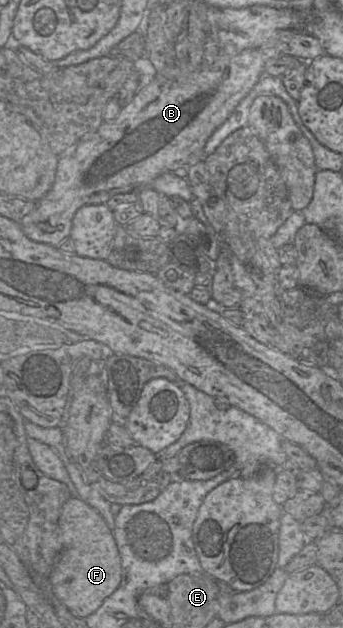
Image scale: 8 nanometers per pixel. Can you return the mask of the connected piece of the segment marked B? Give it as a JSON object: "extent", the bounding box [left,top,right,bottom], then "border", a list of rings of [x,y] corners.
{"extent":[19,31,324,247],"border":[[[282,31],[275,34],[269,44],[262,48],[246,49],[237,54],[227,54],[221,52],[215,62],[210,67],[199,67],[195,71],[183,71],[177,64],[173,68],[166,68],[157,74],[148,84],[142,85],[133,99],[127,104],[123,105],[118,116],[110,121],[103,121],[96,131],[80,140],[67,154],[58,156],[58,165],[55,174],[55,180],[51,189],[46,195],[36,202],[35,208],[27,214],[19,223],[21,230],[32,241],[45,243],[54,247],[58,247],[59,244],[70,236],[72,228],[72,220],[79,208],[85,205],[100,205],[106,204],[107,201],[117,194],[125,193],[138,193],[141,189],[150,188],[152,181],[159,175],[165,172],[173,172],[180,167],[189,168],[200,161],[204,161],[204,147],[213,132],[219,128],[231,115],[241,100],[252,90],[257,82],[265,75],[265,64],[269,59],[281,56],[289,55],[300,59],[301,61],[312,61],[324,54],[324,48],[320,44],[319,40],[312,35],[309,35],[303,31]]]}

